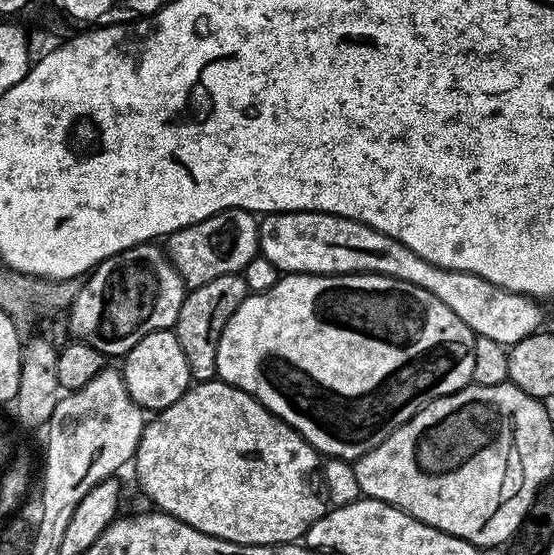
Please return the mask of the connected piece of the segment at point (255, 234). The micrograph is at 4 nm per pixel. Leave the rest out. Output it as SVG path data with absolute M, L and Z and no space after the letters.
M222 210L192 226L181 228L167 235L165 253L167 259L183 277L184 287L209 284L217 276L238 274L259 254L260 219L250 210Z

